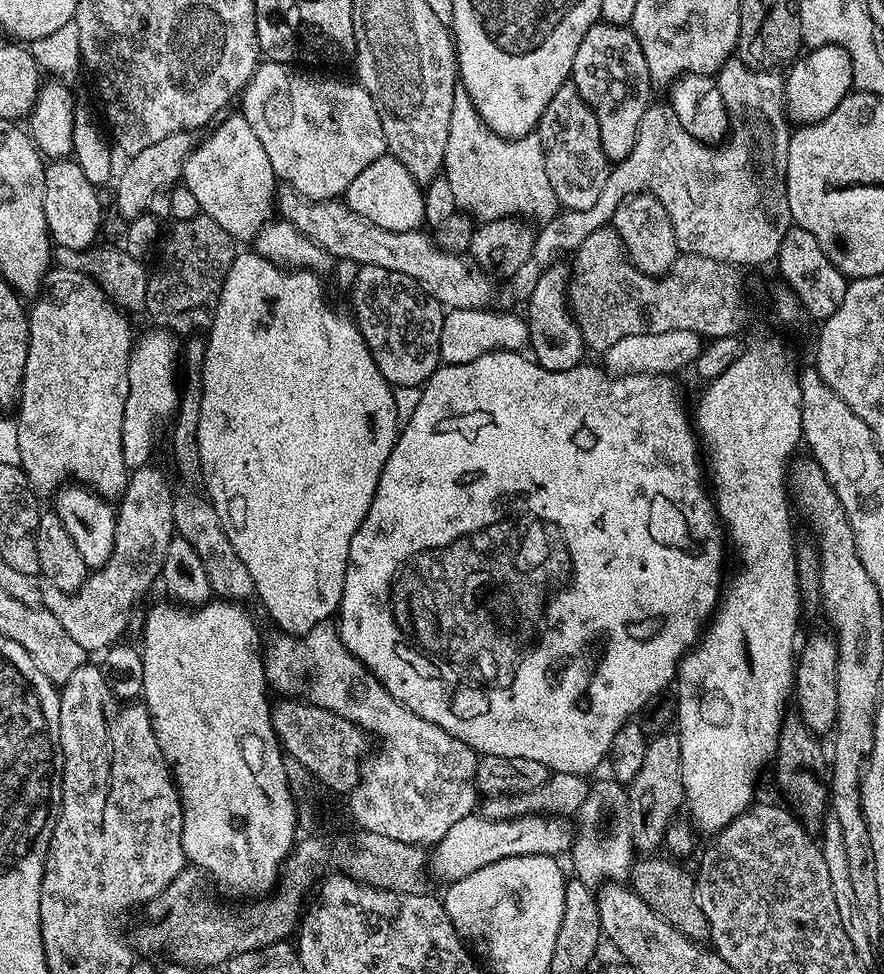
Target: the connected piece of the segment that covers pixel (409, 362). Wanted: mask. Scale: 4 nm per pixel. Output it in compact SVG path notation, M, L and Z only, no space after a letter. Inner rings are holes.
M363 266L357 271L355 280L350 284L352 289L352 308L356 311L354 323L364 335L366 346L382 374L389 384L397 388L415 388L422 386L441 367L440 339L442 322L446 311L433 296L427 296L414 278L386 270L382 266Z

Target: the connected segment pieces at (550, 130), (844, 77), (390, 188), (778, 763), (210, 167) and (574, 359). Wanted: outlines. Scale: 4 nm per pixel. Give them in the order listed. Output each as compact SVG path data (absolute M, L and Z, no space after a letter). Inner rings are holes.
M571 82L563 84L554 94L554 98L550 98L546 110L542 110L538 135L546 158L546 174L550 177L550 186L558 198L560 208L590 210L590 206L594 206L594 202L598 199L598 194L602 194L602 186L606 186L610 161L602 150L602 134L598 134L598 118Z
M836 44L813 48L805 51L787 69L784 82L786 111L797 125L817 124L824 120L826 114L830 114L830 110L834 110L834 106L838 106L838 102L842 102L842 98L846 98L853 88L852 63L847 50Z
M385 154L370 162L354 182L350 182L346 193L346 203L354 214L362 214L374 226L382 226L395 232L414 232L424 224L424 194L421 185L410 176L395 157Z
M799 714L785 715L774 757L776 784L784 795L783 803L791 809L801 826L811 834L819 833L823 829L824 818L830 812L830 788L825 783L830 772L830 764L826 759L825 745L823 748L820 740L821 737L811 732L806 722L802 722Z
M242 114L227 116L189 152L182 184L198 198L201 213L218 222L236 242L252 242L260 228L273 219L278 204L278 181L262 142L258 142L258 134L250 130L250 122Z
M557 262L547 268L538 278L538 286L534 286L534 294L526 301L526 319L528 321L528 342L531 359L551 372L561 372L577 368L585 363L586 345L582 330L576 325L568 303L568 281L570 268L567 263Z

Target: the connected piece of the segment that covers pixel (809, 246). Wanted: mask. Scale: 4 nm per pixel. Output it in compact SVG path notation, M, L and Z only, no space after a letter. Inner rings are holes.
M795 226L788 229L780 247L779 264L780 272L784 275L783 283L792 289L792 293L800 301L801 309L807 315L809 312L816 322L828 320L830 314L834 314L834 310L842 306L842 298L846 298L849 281L840 273L838 266L830 262L826 250L818 246L818 238L814 238L810 230L802 230Z

